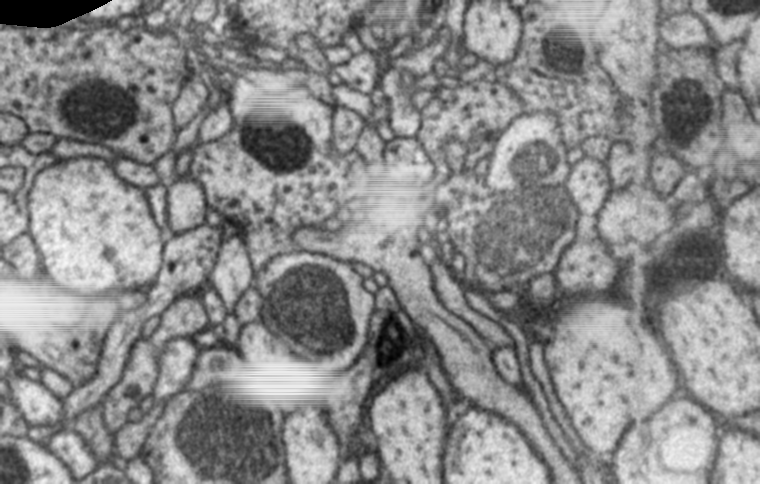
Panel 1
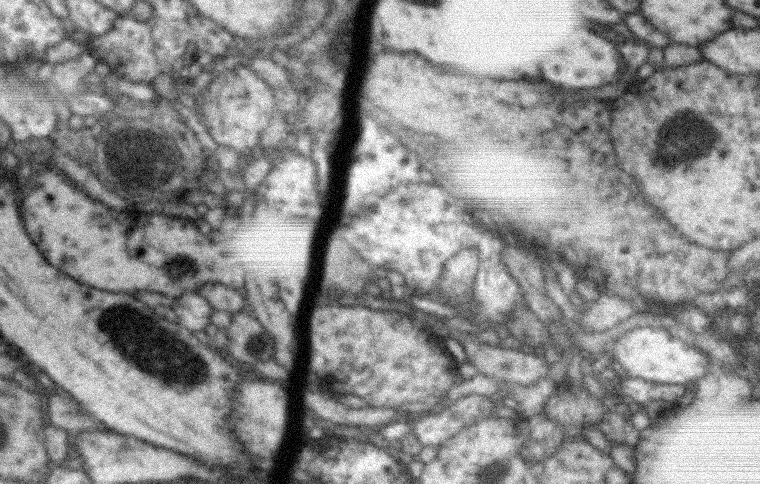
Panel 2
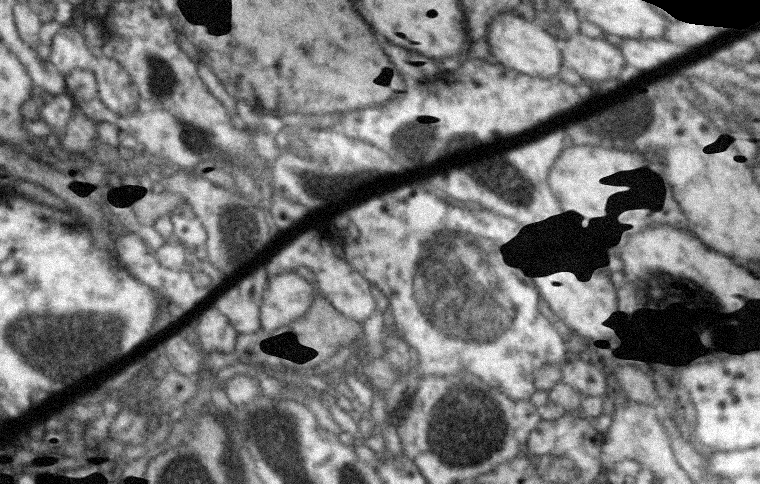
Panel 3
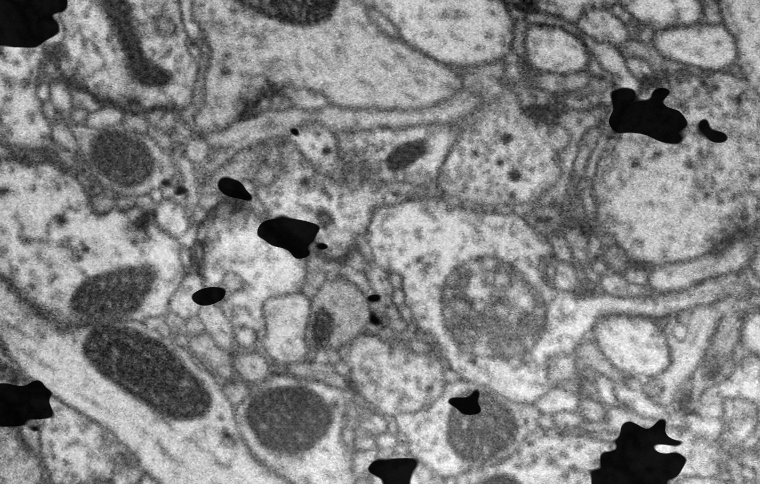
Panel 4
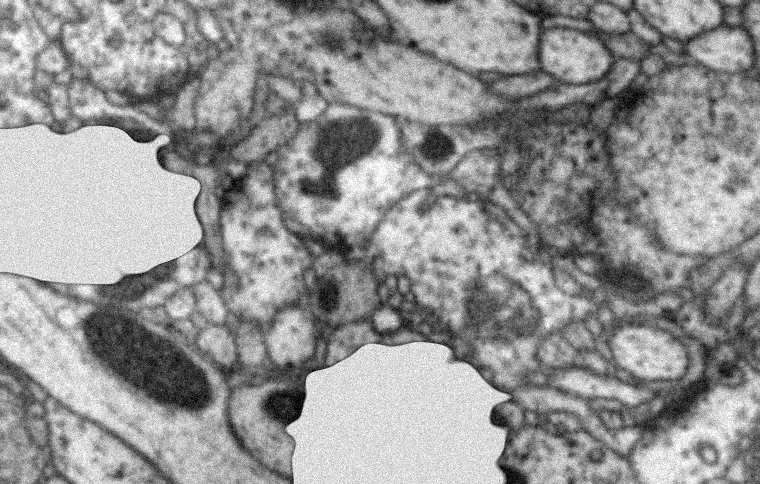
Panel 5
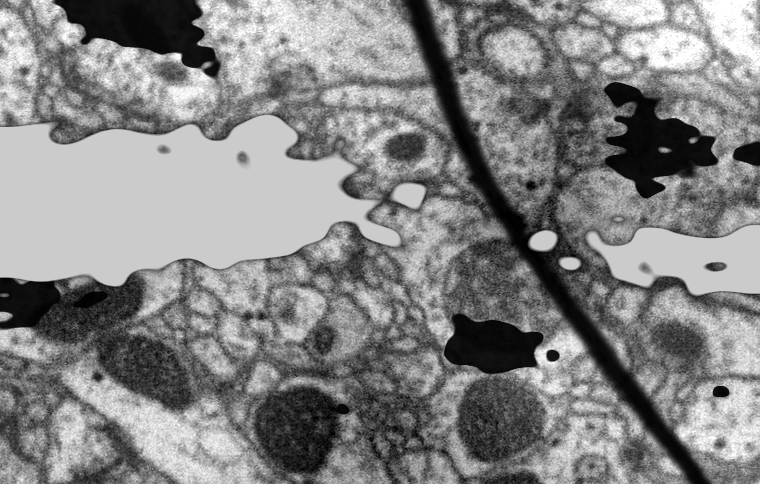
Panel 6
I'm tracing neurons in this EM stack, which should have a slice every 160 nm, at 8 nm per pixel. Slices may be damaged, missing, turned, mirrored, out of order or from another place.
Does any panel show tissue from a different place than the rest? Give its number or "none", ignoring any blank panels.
1

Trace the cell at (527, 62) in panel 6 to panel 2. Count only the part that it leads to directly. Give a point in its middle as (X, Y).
(572, 57)

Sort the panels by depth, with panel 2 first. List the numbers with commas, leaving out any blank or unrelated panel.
2, 5, 4, 6, 3

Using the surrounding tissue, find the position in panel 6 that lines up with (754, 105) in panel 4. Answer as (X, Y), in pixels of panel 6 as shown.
(746, 110)

